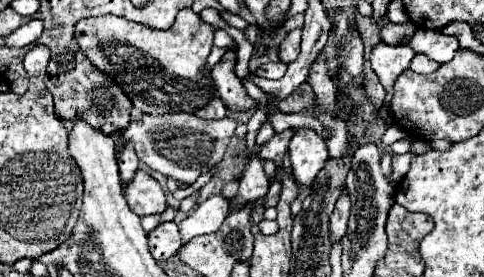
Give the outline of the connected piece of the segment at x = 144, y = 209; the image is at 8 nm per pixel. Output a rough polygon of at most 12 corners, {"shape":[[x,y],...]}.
{"shape":[[134,172],[122,192],[138,216],[166,208],[162,186],[150,174]]}

